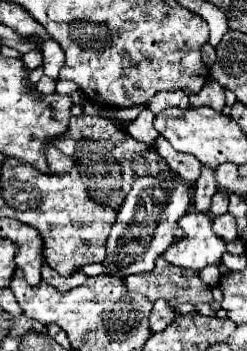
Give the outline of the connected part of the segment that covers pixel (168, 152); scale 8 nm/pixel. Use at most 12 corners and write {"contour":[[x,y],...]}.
{"contour":[[164,137],[156,149],[170,169],[194,183],[202,173],[200,161],[178,153]]}

